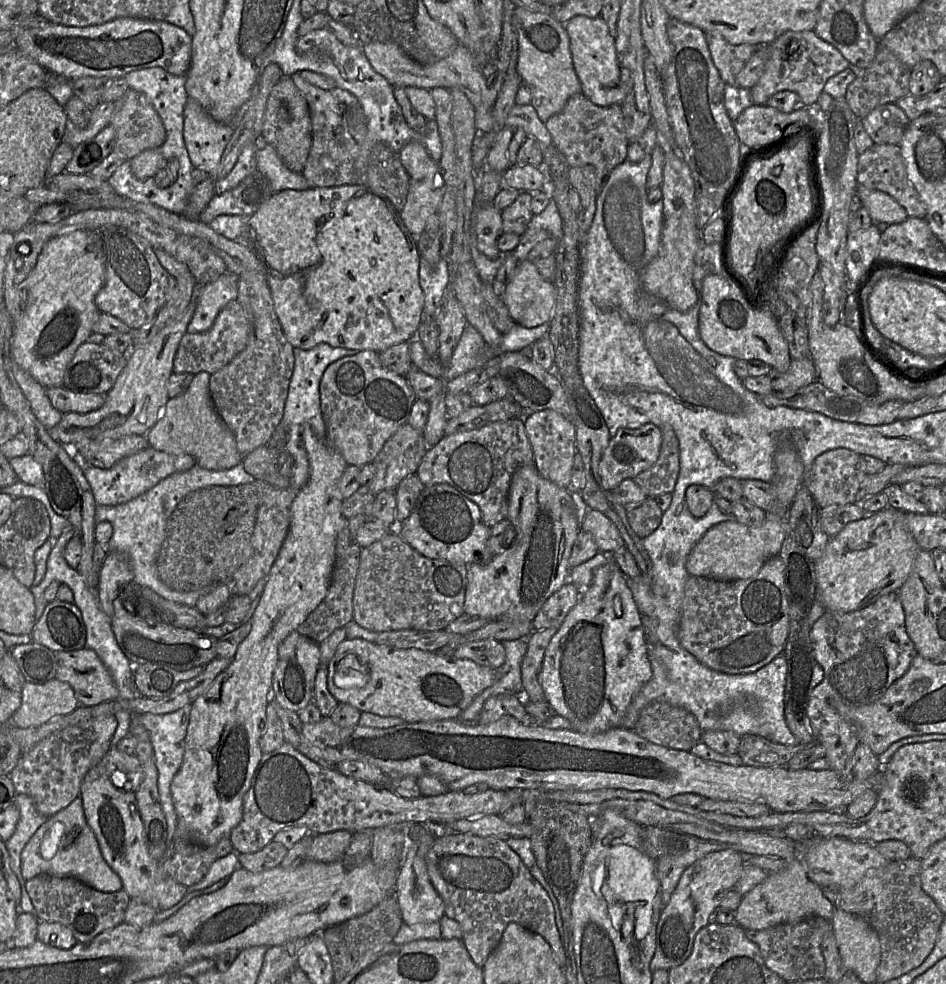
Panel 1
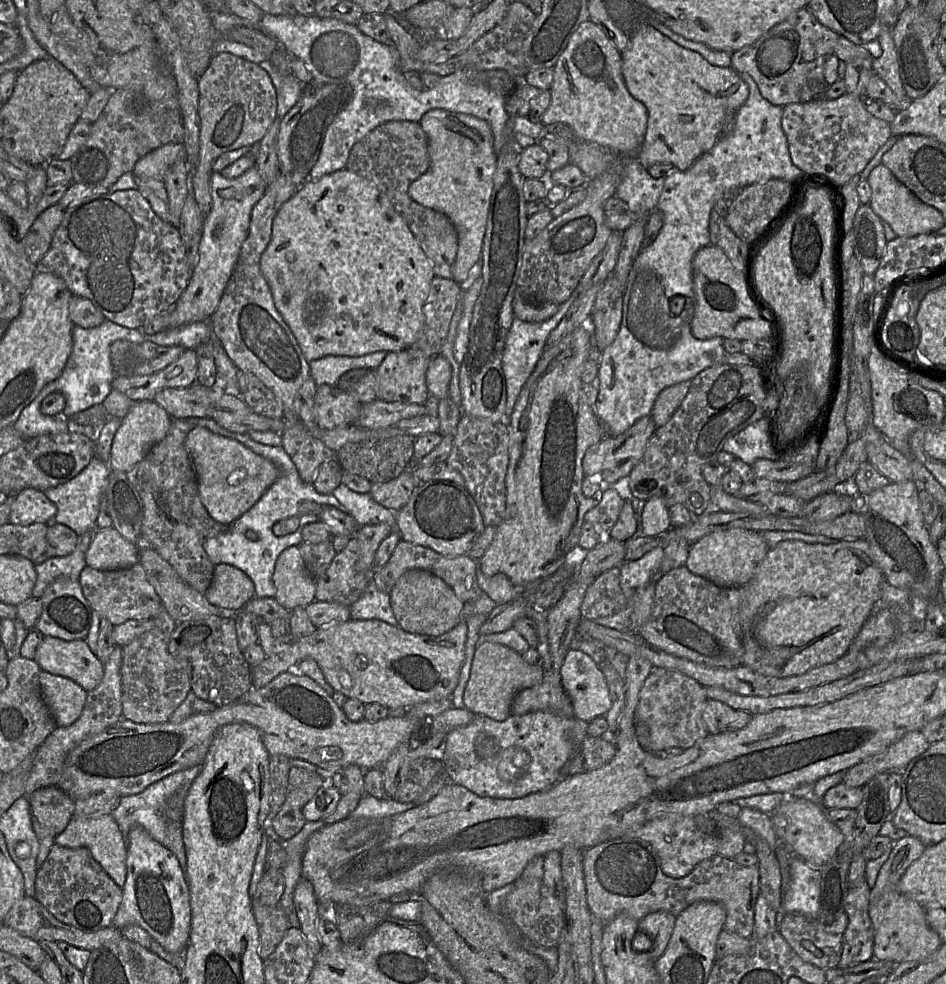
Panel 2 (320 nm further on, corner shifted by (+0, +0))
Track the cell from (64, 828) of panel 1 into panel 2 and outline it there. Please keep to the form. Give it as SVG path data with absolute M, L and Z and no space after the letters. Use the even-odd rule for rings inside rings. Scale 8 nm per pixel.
M111 814L78 817L73 816L67 827L55 837L54 843L63 847L86 847L110 878L123 888L127 876L127 841Z

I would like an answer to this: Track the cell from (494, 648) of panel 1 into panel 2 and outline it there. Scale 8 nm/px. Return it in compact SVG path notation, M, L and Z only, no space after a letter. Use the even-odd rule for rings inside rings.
M484 642L476 647L470 678L464 691L464 706L475 715L484 715L495 721L506 720L511 713L515 695L542 682L545 671L531 665L515 650L496 642Z

